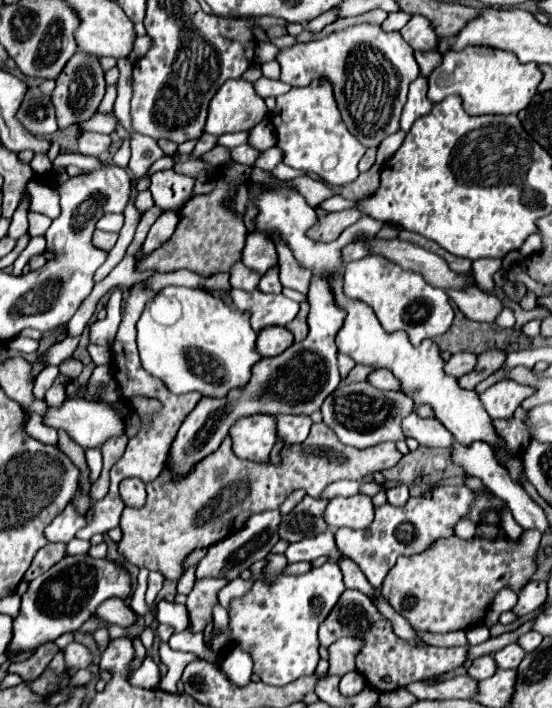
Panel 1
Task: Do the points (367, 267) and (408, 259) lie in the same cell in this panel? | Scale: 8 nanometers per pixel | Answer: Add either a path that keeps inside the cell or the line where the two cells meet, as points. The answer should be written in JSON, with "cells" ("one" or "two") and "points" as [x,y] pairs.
{"cells":"two","points":[[373,253],[384,255],[404,270],[421,274],[428,284],[447,291]]}

